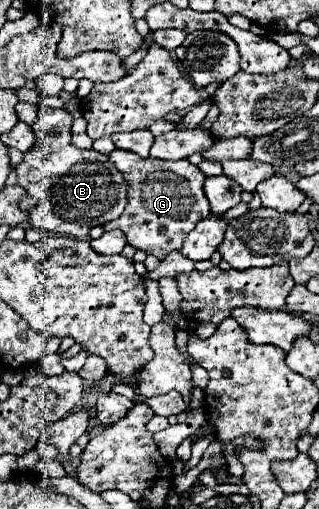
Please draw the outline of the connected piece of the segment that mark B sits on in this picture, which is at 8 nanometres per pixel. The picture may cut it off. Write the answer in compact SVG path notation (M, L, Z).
M40 109L32 127L36 143L24 153L24 161L16 167L16 185L26 191L18 205L28 213L32 227L84 239L92 227L104 225L124 211L126 187L120 171L108 163L106 155L78 149L70 143L70 123L72 117L64 109Z

